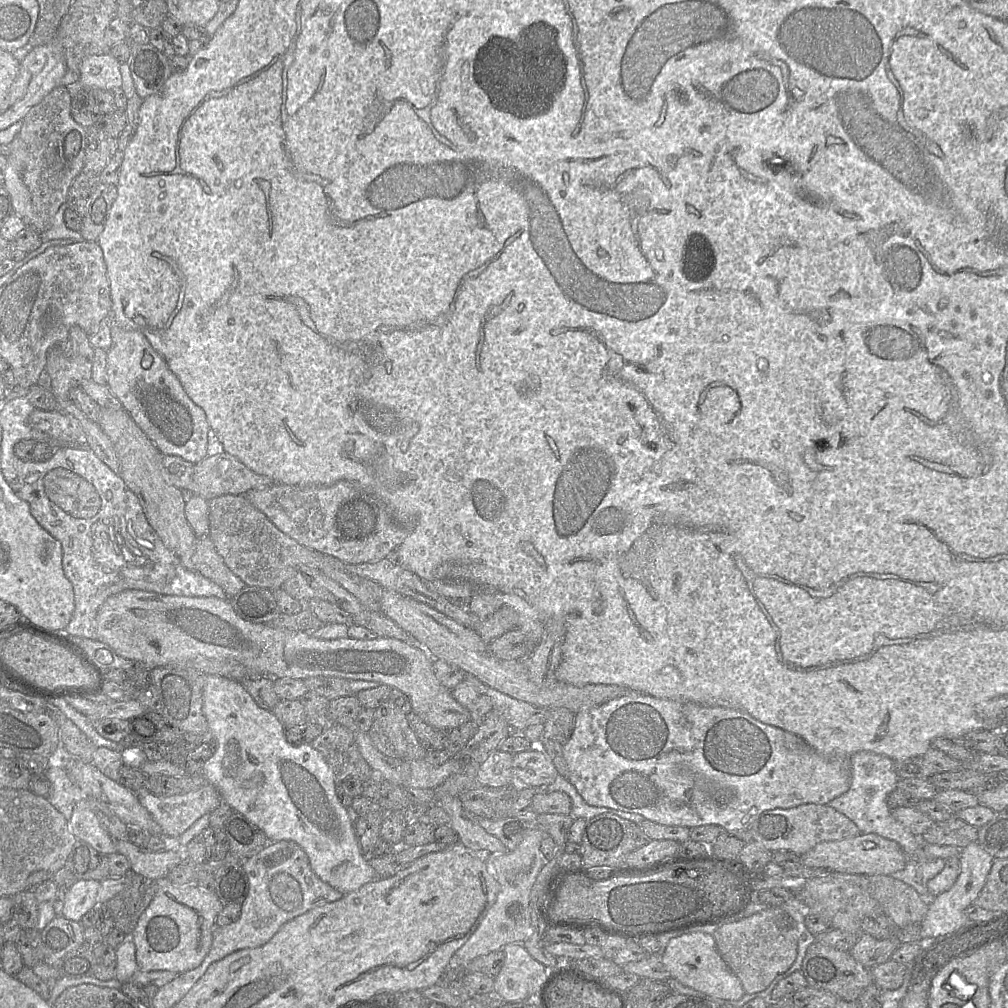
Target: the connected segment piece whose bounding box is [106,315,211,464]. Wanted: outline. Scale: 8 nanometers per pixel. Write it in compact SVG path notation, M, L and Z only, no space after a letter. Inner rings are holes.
M109 315L111 346L106 354L107 386L119 400L135 424L163 455L179 456L197 464L208 456L211 430L205 412L197 406L183 389L177 376L169 369L164 358L157 353L138 331L120 327Z

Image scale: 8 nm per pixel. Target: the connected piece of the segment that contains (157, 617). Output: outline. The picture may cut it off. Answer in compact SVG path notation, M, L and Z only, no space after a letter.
M129 589L106 599L96 615L97 640L109 645L118 655L147 665L167 666L194 658L233 660L256 675L274 679L307 679L316 676L340 677L347 680L374 681L397 688L411 700L412 712L435 729L450 731L472 719L470 712L437 680L432 657L422 648L401 640L378 636L371 640L351 637L324 640L306 631L279 629L266 623L253 623L241 618L229 598L162 595Z

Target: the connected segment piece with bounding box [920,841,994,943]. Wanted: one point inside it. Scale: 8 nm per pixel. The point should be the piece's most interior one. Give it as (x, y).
(946, 914)

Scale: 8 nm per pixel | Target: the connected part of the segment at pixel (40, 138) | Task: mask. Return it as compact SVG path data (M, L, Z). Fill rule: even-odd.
M59 85L44 99L33 106L21 120L18 133L28 148L28 162L23 181L30 194L34 214L30 221L24 221L43 233L50 229L60 206L65 203L69 187L82 172L87 147L87 130L71 115L71 95L66 86Z

